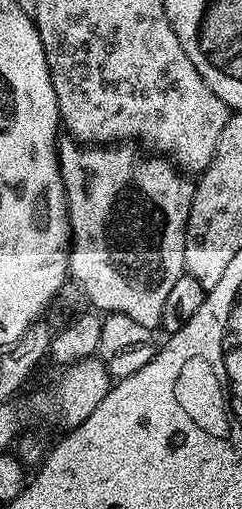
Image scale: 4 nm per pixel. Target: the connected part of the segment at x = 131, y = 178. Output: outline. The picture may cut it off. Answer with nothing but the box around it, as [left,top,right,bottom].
[57,142,195,329]

